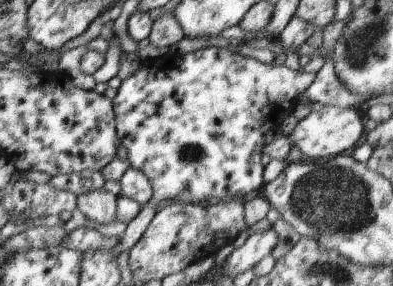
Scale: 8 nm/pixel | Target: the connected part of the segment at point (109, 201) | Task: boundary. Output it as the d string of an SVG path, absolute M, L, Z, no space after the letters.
M103 188L89 190L75 197L75 208L90 223L104 225L116 219L116 196Z

